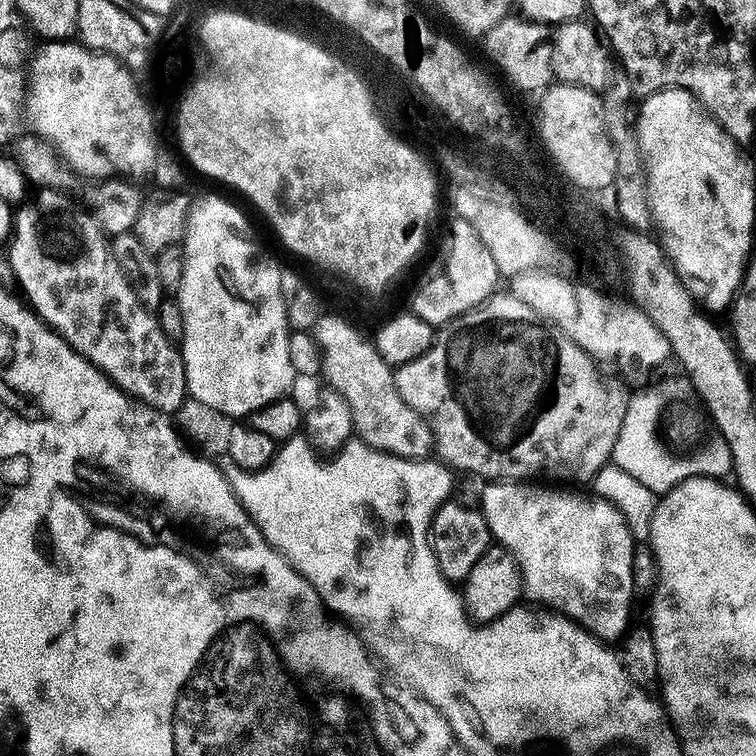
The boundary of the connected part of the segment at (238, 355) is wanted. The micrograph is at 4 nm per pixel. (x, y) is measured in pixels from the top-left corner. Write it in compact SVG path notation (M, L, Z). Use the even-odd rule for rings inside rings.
M204 196L192 205L192 211L188 213L188 230L184 234L182 249L184 248L184 273L180 276L180 296L178 303L182 312L182 320L185 323L185 334L182 341L182 355L186 366L186 382L188 394L193 401L217 411L218 414L240 422L243 418L250 418L258 410L270 406L274 402L285 399L288 392L298 383L298 377L294 370L294 362L290 362L290 338L292 332L288 327L288 315L286 314L286 302L282 294L282 274L285 269L266 249L260 245L256 232L252 229L250 221L244 217L244 212L236 204L223 200L220 196Z

